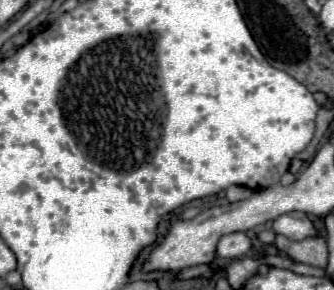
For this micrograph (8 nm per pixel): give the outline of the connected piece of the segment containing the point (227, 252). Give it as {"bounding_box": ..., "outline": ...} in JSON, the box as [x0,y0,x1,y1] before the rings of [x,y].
{"bounding_box":[217,233,251,259],"outline":[[[245,233],[223,235],[217,243],[217,255],[225,259],[239,259],[247,255],[249,249],[251,249],[251,239]]]}

